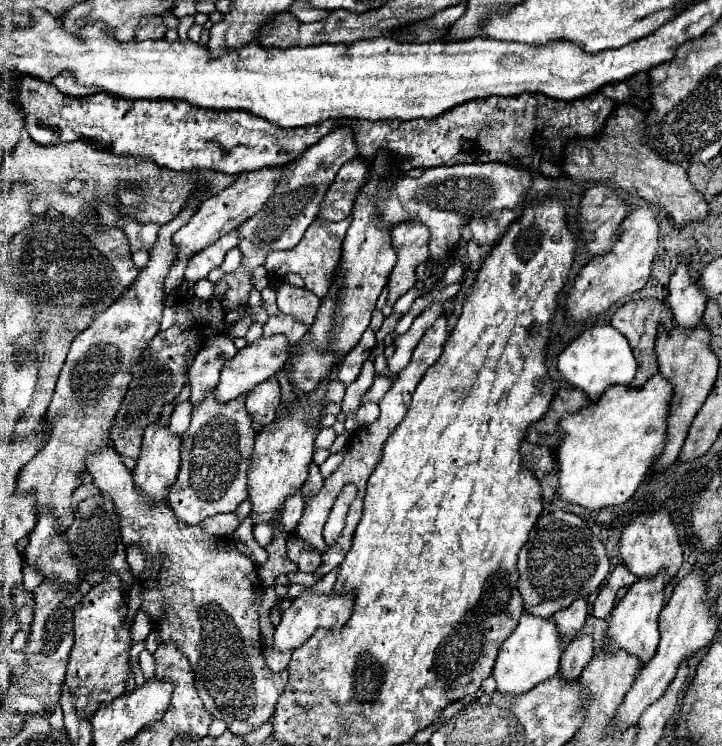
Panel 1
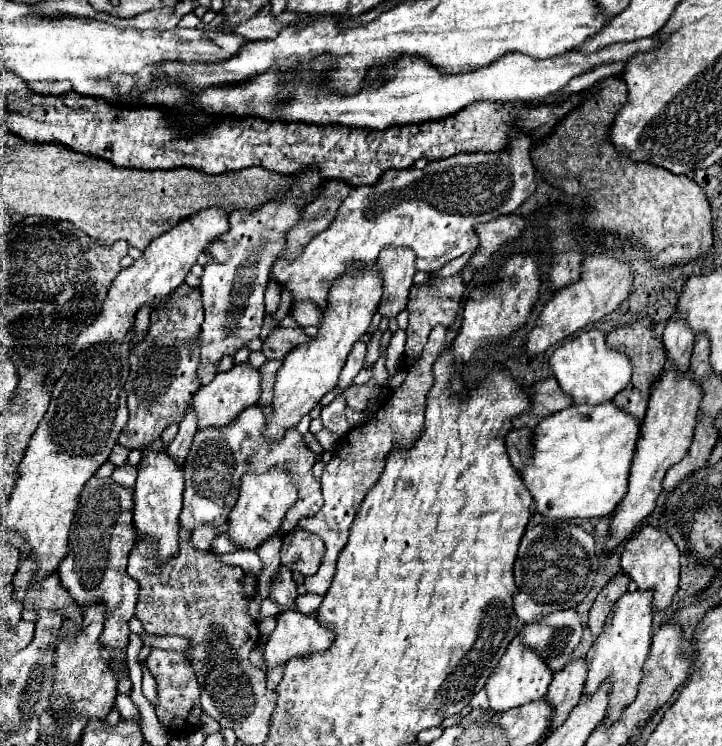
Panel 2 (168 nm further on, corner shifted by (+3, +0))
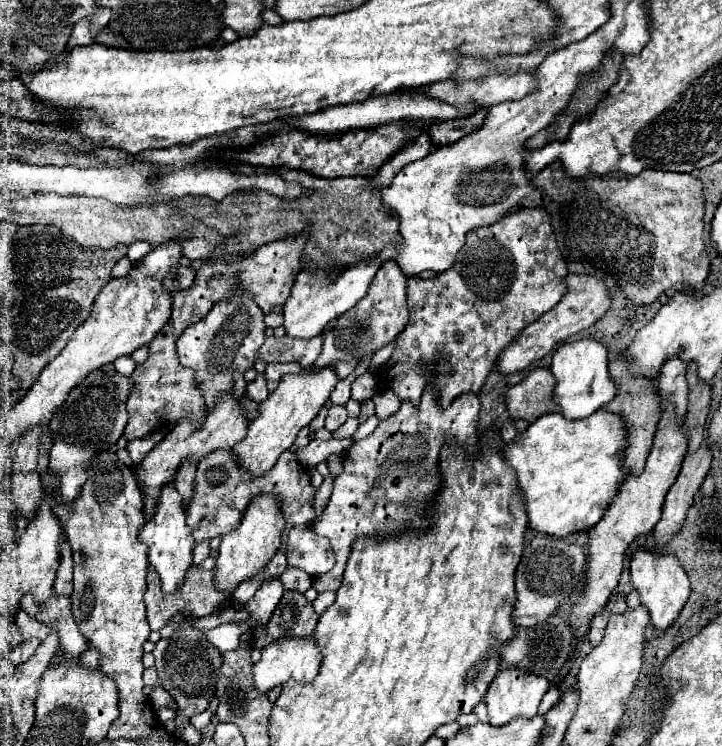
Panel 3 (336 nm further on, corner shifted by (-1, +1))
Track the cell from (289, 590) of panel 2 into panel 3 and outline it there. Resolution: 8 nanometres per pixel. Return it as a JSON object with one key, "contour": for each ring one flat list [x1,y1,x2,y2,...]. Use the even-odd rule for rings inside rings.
{"contour":[[286,591,272,613,266,631,272,639,280,639,286,635,292,637,306,637,314,633,318,623,318,615,312,603,298,591]]}

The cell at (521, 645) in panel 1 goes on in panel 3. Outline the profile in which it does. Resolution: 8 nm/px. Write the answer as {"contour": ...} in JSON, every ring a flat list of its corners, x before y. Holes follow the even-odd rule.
{"contour":[[518,667,500,671,490,683,484,697,490,723,500,727,518,715,528,719,534,717,548,687,548,679,534,673,526,673]]}

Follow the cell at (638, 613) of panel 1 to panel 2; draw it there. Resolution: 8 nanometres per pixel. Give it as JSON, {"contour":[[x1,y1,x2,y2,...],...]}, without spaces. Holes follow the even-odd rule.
{"contour":[[626,592,616,604,612,614,608,616,602,634,594,640,594,646,586,654,588,664,588,678,584,686,584,696,594,694,602,684,610,684,608,692,608,712,604,718,604,724,614,724,620,720,622,710,634,702,638,684,642,678,642,664,648,658,650,652,650,640,652,640,652,592]]}

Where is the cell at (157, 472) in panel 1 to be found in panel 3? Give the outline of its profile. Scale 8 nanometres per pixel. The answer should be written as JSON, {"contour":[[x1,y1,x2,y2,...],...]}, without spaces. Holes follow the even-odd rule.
{"contour":[[168,483,162,487,156,499,156,509,154,509,152,519,148,519,144,527,140,529,140,541,146,543,150,549,148,559,150,559,150,565,160,575,162,589,166,593,172,593,182,583,184,573,192,565,192,549,194,549,194,539,186,525,186,509,182,503,182,495,176,491,174,483]]}

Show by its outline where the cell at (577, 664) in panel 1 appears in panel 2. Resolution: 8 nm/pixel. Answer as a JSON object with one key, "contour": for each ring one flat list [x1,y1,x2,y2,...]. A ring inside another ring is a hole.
{"contour":[[586,660,568,662,560,672,554,674,554,680,546,692,546,700,554,708,550,730,562,726,572,708,580,702,584,680,586,680]]}

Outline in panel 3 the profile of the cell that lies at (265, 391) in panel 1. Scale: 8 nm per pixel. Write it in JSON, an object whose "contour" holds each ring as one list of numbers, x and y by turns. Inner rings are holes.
{"contour":[[270,363,266,365,266,381,268,381,268,393,272,393,278,387,278,381,286,373,298,373,302,371,298,363]]}

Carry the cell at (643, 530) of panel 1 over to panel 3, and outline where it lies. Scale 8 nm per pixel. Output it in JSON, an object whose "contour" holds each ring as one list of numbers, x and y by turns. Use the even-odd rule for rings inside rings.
{"contour":[[638,549,632,553,630,577,632,577,634,589,640,593,642,605,646,605,650,611,652,627,656,627,656,629,670,627,676,621,678,613,682,611,682,607,690,595,690,581,688,581,688,575,686,575,682,563,674,555]]}

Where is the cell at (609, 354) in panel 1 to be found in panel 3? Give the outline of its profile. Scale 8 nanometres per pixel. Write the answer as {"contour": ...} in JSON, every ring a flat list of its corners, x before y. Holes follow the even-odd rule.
{"contour":[[582,339,560,345,552,357,550,371,556,377,554,401,560,403,566,419,586,419,616,397,616,385,608,375,608,351,600,341]]}

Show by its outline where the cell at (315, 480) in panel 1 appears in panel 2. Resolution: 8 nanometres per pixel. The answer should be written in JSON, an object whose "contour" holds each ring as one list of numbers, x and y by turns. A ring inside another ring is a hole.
{"contour":[[260,406,248,408,240,420,228,424,228,428,206,428,196,434,192,444,192,452,188,454,184,466,184,508,180,514,180,524,188,532,200,526,222,526,228,520,230,510,238,500,240,478,244,474,260,474,273,466,286,468,292,476,294,486,298,488,298,498,294,506,288,510,286,520,282,522,282,530,290,532,298,526,298,520,304,516,314,516,322,508,322,492,320,482,312,476,312,464,316,462,314,452,304,444,302,434,296,428,290,428,282,442,266,442,262,438,266,424,266,416]]}

